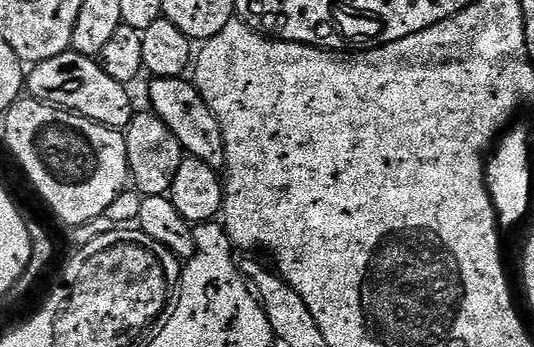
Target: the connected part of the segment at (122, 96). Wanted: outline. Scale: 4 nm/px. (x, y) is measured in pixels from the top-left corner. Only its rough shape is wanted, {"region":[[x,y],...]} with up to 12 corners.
{"region":[[67,50],[32,64],[41,103],[124,129],[130,88],[92,55]]}

